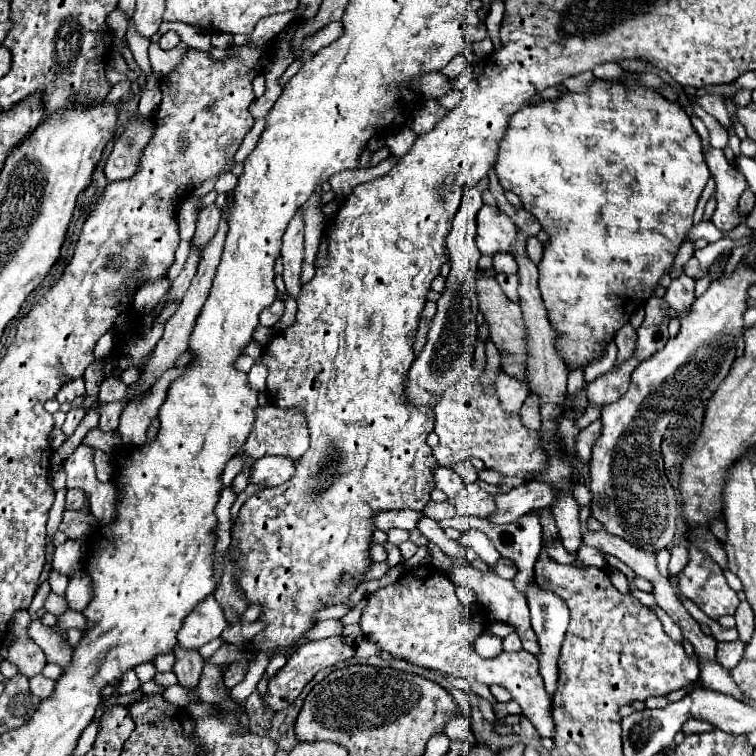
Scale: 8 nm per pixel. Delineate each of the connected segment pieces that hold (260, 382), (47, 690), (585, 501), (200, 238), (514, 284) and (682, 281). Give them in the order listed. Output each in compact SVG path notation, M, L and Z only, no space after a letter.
M254 363L254 367L252 367L250 373L248 373L248 381L250 381L250 387L252 387L252 389L256 389L256 391L266 391L266 367Z
M42 673L30 679L30 691L32 691L34 695L38 695L40 699L44 699L44 697L48 699L48 697L54 693L54 687L56 687L56 681L44 677Z
M574 485L572 493L574 493L574 497L576 497L576 501L578 501L580 507L588 507L590 509L590 491L588 491L588 487Z
M216 203L200 209L198 221L196 221L196 235L192 239L198 249L204 249L206 243L210 241L210 237L214 237L216 229L218 229L218 221L220 221L220 209Z
M498 273L494 279L500 283L502 291L508 295L510 301L518 301L518 277L516 277L516 275Z
M678 277L670 283L664 299L668 301L668 305L678 313L678 315L686 315L692 309L692 303L696 299L694 295L694 279L692 277Z

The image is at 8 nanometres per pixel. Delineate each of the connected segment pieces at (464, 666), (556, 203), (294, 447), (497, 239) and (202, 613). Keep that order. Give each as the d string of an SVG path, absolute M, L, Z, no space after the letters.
M426 565L416 567L396 583L368 595L368 605L360 619L364 635L374 639L396 659L462 677L466 681L478 681L484 685L496 683L506 687L536 731L544 737L552 737L552 701L538 673L538 659L524 649L518 653L504 651L496 659L480 657L474 643L478 635L484 633L484 623L488 623L486 609L480 607L480 613L468 613L468 609L456 597L454 583L448 579L448 575L442 575L438 569Z
M626 73L618 81L606 81L606 79L594 79L590 87L582 93L562 91L556 101L542 101L536 105L524 105L510 117L510 125L506 129L504 139L500 141L500 149L494 161L494 171L498 175L500 185L504 191L512 191L520 197L522 209L532 213L542 229L548 233L550 241L544 243L544 257L538 263L540 279L538 289L544 301L544 307L548 311L548 319L552 329L556 331L556 351L566 363L568 373L574 369L584 369L590 363L598 361L602 357L604 347L614 339L616 331L630 321L630 317L636 313L636 309L654 295L654 289L658 287L662 275L666 275L676 259L676 253L686 237L686 233L692 229L692 215L696 209L696 203L702 195L702 189L706 181L710 179L708 165L704 161L700 137L696 129L690 123L690 117L686 115L684 107L678 101L668 101L662 97L656 89L644 87L638 79L638 73Z
M266 405L256 409L256 419L250 431L250 437L242 445L242 451L250 459L260 459L264 455L278 455L278 457L302 457L308 445L308 429L306 417L298 409L278 409L276 405Z
M484 205L478 211L478 249L482 255L508 253L516 237L516 225L510 223L498 207Z
M208 595L202 605L198 605L194 611L184 617L182 629L178 631L178 643L184 649L200 649L204 643L220 637L220 633L228 627L224 619L224 611L214 599L214 595Z

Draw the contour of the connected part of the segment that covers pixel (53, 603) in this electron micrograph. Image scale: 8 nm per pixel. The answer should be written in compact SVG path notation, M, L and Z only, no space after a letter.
M50 593L48 599L46 599L46 605L44 609L56 617L60 617L64 611L68 611L68 603L66 603L66 597L60 597L56 593Z

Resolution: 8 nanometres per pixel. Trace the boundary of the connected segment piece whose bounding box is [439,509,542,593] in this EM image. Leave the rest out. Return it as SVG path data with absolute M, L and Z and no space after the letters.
M530 511L522 517L518 517L514 523L508 523L508 525L492 525L490 521L482 521L482 519L474 519L474 517L462 517L462 515L456 515L449 519L443 519L439 521L440 527L446 529L446 527L454 527L454 529L460 529L460 531L468 531L468 529L476 529L476 531L482 531L492 543L494 547L498 549L498 553L502 557L508 557L512 559L516 565L518 565L518 575L514 577L514 585L518 591L526 591L526 587L532 583L534 579L534 563L538 559L538 553L540 553L540 545L542 545L542 525L540 525L540 511Z

